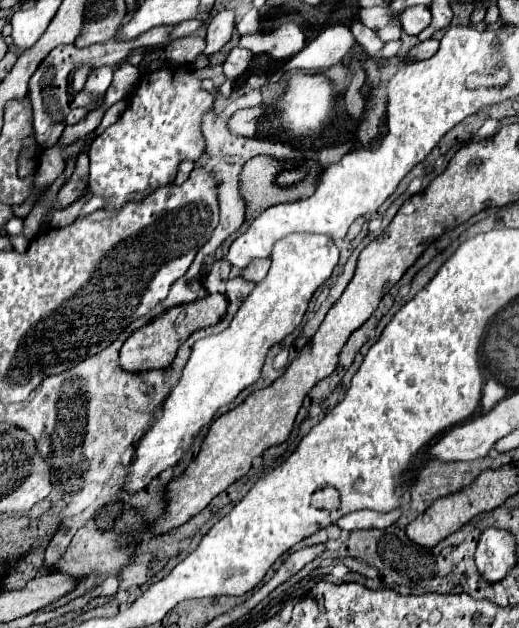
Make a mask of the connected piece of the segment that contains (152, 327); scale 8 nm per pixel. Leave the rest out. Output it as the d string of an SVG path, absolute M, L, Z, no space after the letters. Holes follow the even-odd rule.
M213 293L207 295L203 299L197 299L193 303L187 305L179 305L173 309L167 309L161 317L157 317L155 321L147 323L145 327L137 329L121 347L121 355L119 355L119 363L121 369L127 373L137 373L137 371L145 371L145 369L165 369L167 365L171 365L171 359L175 357L177 349L181 347L181 343L187 341L187 337L197 331L197 329L205 329L209 325L215 325L227 309L227 299L221 293ZM147 337L153 339L151 345L145 345Z

